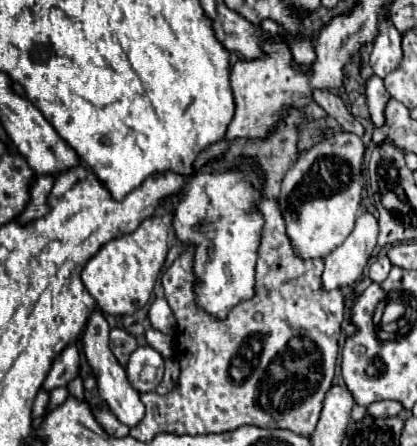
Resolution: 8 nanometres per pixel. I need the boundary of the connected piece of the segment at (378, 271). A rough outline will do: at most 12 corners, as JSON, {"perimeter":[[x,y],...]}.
{"perimeter":[[386,255],[370,263],[370,279],[382,283],[392,269]]}

